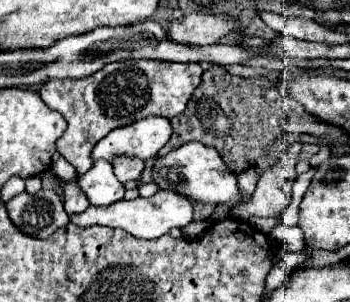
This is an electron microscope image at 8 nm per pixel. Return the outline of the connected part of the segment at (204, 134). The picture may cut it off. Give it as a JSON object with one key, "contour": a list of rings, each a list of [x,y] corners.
{"contour":[[[213,64],[203,72],[201,84],[195,88],[191,100],[187,102],[185,112],[171,120],[173,134],[167,146],[161,148],[159,156],[167,154],[169,150],[189,140],[197,140],[205,146],[215,148],[233,174],[241,174],[247,168],[255,166],[257,158],[263,154],[263,148],[273,144],[273,140],[277,140],[279,136],[311,134],[311,136],[325,138],[333,132],[333,126],[317,120],[315,116],[303,114],[305,108],[283,90],[281,90],[283,96],[277,102],[267,102],[263,98],[263,92],[269,88],[275,88],[275,84],[263,76],[239,78],[229,74],[223,66]]]}

